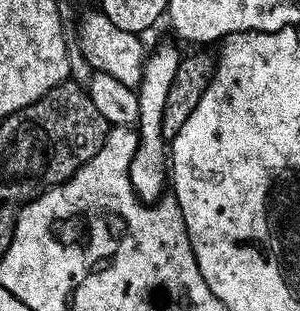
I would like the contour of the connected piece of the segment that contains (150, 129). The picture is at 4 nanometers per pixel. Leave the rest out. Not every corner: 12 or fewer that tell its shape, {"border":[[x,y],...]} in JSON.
{"border":[[173,41],[146,55],[138,91],[134,195],[168,186],[164,103],[183,55]]}

